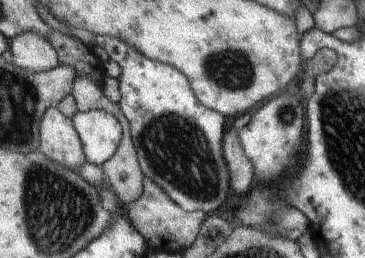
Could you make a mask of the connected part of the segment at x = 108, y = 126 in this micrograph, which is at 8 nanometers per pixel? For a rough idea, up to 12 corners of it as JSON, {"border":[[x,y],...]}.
{"border":[[93,108],[72,119],[87,161],[103,166],[122,143],[114,114]]}

